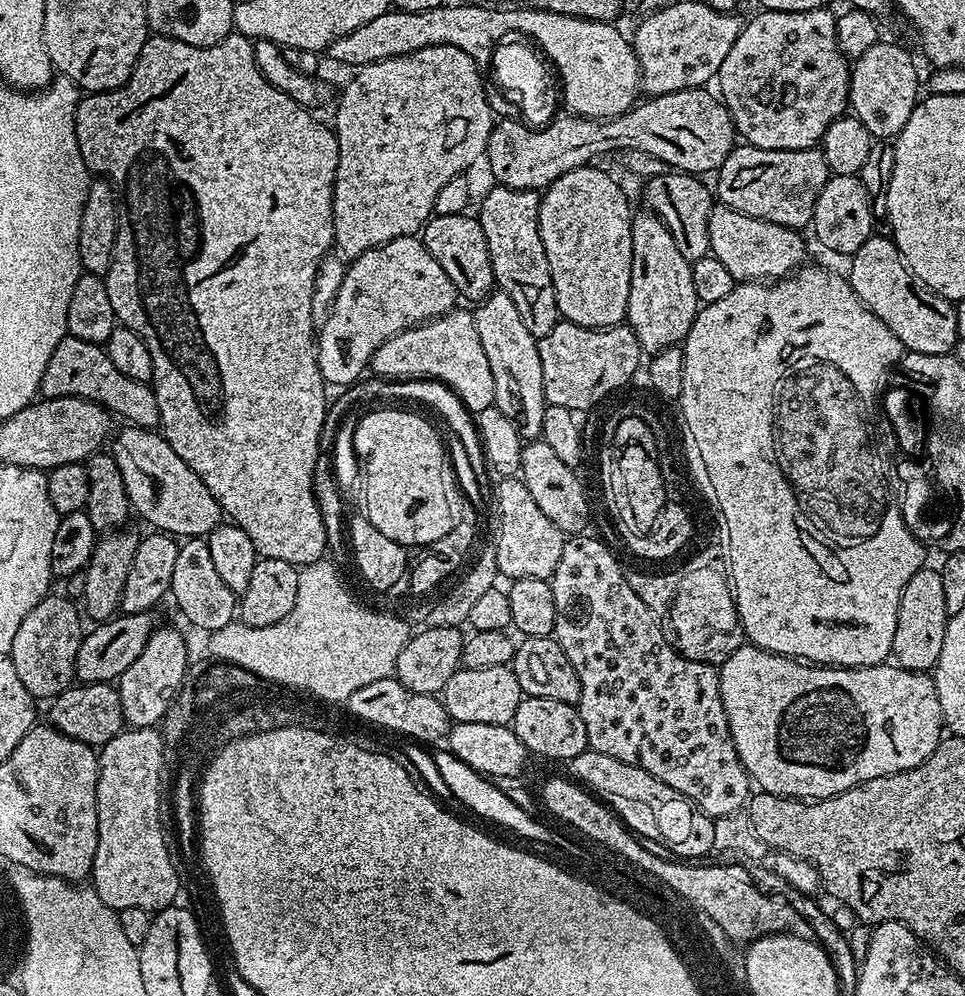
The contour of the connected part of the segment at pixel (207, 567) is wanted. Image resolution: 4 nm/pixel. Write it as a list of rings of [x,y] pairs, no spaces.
[[[188,538],[180,544],[178,559],[174,561],[170,596],[176,599],[176,608],[189,620],[187,623],[204,634],[222,630],[222,626],[233,623],[238,616],[237,593],[232,592],[226,582],[222,582],[210,558],[208,541],[204,538]]]

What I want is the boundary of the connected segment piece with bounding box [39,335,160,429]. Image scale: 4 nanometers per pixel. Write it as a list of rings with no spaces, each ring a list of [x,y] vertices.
[[[64,336],[62,342],[50,354],[50,362],[46,362],[46,370],[40,379],[39,395],[44,398],[59,396],[80,396],[84,400],[92,400],[107,408],[109,413],[118,415],[124,422],[131,422],[137,428],[155,429],[160,423],[158,398],[151,383],[134,382],[134,378],[126,378],[114,362],[110,362],[107,351],[99,344],[82,342],[82,338]]]

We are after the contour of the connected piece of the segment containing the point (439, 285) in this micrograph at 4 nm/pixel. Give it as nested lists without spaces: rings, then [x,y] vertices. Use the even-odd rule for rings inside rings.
[[[416,236],[394,238],[381,248],[371,248],[348,264],[346,278],[338,289],[338,298],[328,317],[318,328],[315,341],[318,370],[325,385],[351,386],[365,375],[374,350],[394,334],[415,324],[445,316],[457,307],[458,293],[454,282],[438,266],[434,254],[426,250],[423,239]]]

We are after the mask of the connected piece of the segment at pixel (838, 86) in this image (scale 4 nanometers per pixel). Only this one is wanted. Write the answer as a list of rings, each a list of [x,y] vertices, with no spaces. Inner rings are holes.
[[[768,9],[758,12],[749,23],[748,21],[741,27],[738,39],[734,46],[726,54],[726,59],[719,67],[719,74],[716,79],[716,86],[719,86],[719,97],[724,101],[731,114],[737,135],[748,144],[752,144],[760,149],[808,149],[819,145],[823,141],[823,136],[832,121],[843,115],[848,108],[849,88],[851,86],[851,65],[848,58],[840,48],[837,40],[836,16],[830,9],[816,9],[814,11],[770,11]]]

